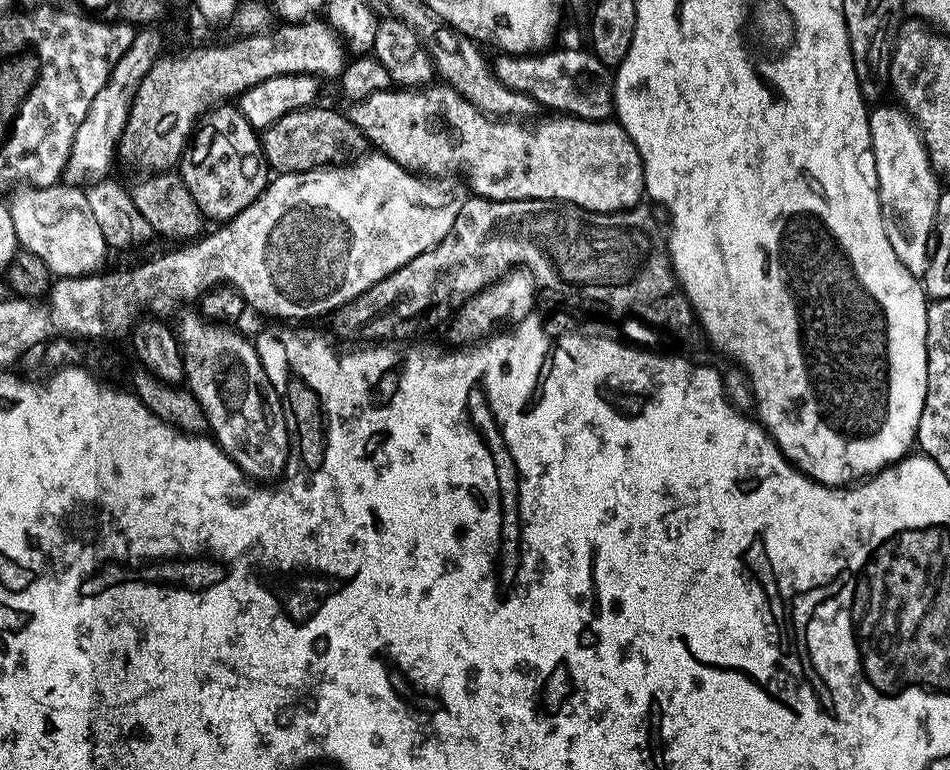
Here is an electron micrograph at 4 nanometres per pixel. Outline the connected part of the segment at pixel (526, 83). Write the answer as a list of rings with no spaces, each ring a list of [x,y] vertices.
[[[560,48],[557,52],[552,52],[553,50],[545,50],[539,54],[500,54],[497,55],[497,60],[493,59],[491,61],[492,73],[496,76],[498,82],[502,82],[502,86],[506,86],[510,90],[514,90],[515,92],[525,92],[527,96],[530,98],[534,98],[536,100],[537,105],[541,109],[544,108],[552,108],[553,113],[563,114],[565,116],[577,116],[578,118],[582,118],[583,120],[606,120],[609,119],[613,115],[614,109],[612,106],[612,78],[613,73],[610,71],[609,65],[604,64],[599,60],[593,52],[590,50],[585,50],[584,52],[580,48]]]

